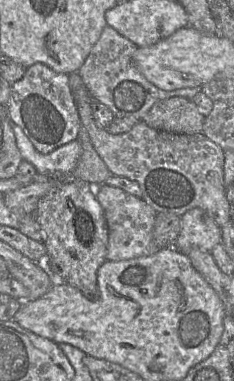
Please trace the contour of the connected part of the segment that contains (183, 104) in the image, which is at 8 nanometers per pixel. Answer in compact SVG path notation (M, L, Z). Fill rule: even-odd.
M185 97L161 99L142 118L151 128L177 134L202 133L204 120L197 106Z

